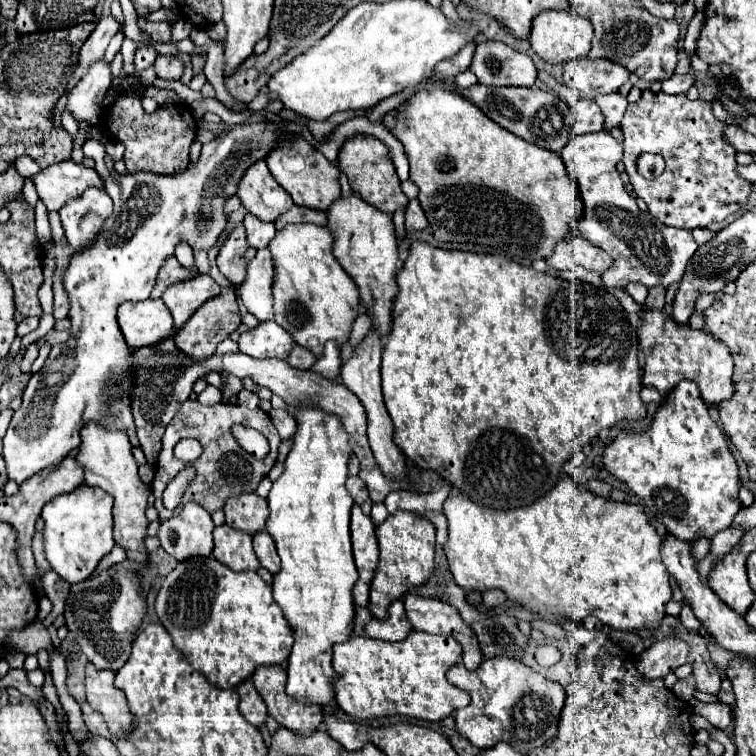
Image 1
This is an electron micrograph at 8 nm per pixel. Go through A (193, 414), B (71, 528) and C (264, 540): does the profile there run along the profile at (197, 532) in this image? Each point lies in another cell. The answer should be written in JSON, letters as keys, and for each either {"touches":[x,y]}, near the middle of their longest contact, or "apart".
{"A":{"touches":[198,504]},"B":"apart","C":"apart"}

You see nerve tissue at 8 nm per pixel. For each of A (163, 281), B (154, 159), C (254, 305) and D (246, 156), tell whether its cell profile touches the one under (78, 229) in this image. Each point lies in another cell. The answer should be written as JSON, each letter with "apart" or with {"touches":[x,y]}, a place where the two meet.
{"A":"apart","B":"apart","C":"apart","D":{"touches":[104,219]}}

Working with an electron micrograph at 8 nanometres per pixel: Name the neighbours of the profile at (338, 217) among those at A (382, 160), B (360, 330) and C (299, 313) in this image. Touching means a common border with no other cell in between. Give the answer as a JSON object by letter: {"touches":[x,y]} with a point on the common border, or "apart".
{"A":{"touches":[370,203]},"B":{"touches":[372,320]},"C":{"touches":[340,263]}}

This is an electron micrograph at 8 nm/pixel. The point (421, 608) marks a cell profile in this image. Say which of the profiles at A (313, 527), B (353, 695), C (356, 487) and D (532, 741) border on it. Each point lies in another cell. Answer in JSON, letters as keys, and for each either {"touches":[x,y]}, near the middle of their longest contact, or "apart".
{"A":"apart","B":{"touches":[443,633]},"C":"apart","D":{"touches":[471,668]}}

